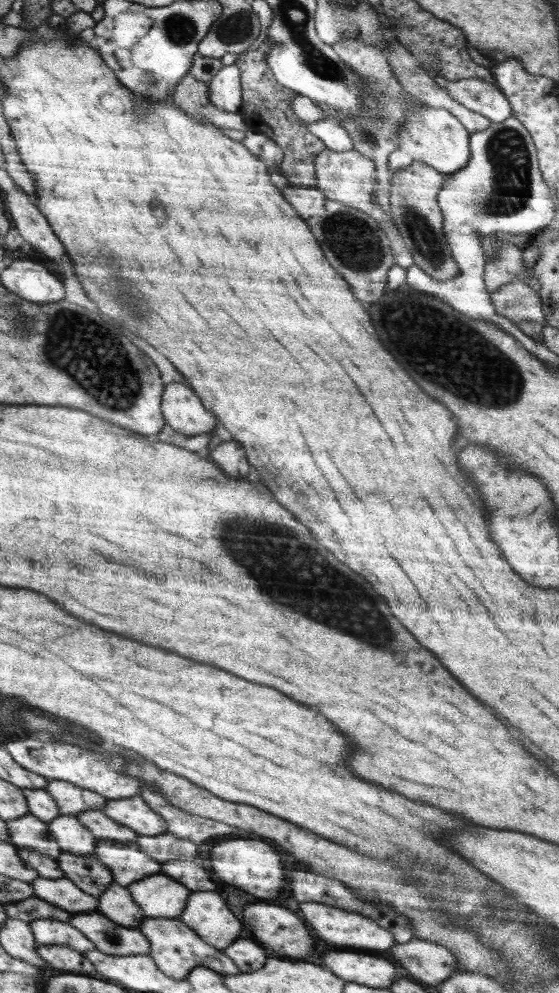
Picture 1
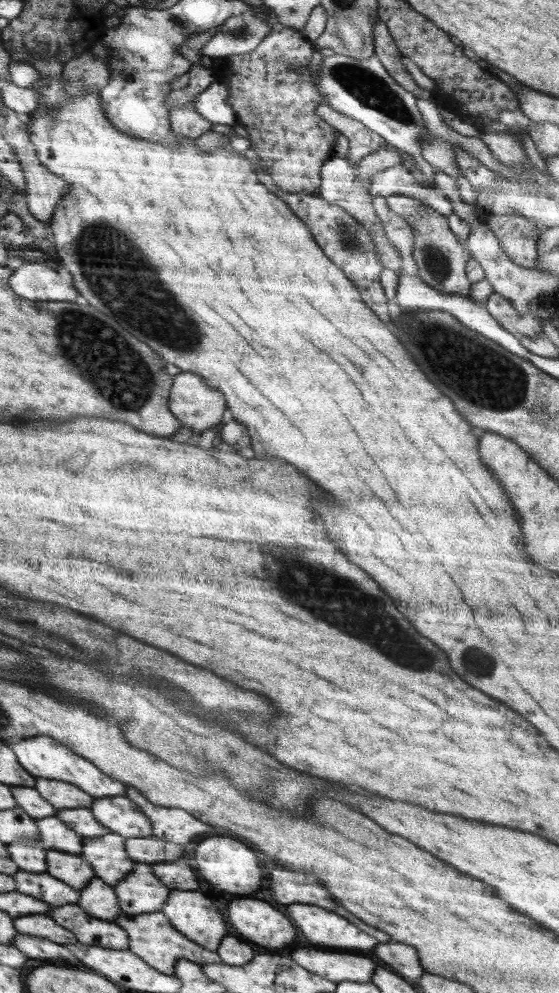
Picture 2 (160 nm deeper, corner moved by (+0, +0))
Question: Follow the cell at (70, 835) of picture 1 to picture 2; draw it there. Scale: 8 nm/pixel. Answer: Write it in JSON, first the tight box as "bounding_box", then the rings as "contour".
{"bounding_box":[36,815,84,855],"contour":[[[52,815],[36,820],[43,836],[41,845],[44,850],[54,849],[80,855],[83,850],[84,836],[75,832],[71,826],[64,824],[58,816]]]}

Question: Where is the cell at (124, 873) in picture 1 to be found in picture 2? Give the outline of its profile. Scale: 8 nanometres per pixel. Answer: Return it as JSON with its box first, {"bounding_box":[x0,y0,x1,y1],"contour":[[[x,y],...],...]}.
{"bounding_box":[80,833,136,886],"contour":[[[115,833],[85,838],[80,855],[93,865],[96,876],[114,886],[136,868],[126,851],[126,840]]]}

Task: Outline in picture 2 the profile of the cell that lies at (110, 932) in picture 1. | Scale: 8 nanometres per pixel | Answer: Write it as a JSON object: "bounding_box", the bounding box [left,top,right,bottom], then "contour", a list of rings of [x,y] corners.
{"bounding_box":[46,904,130,950],"contour":[[[77,904],[52,907],[46,914],[73,932],[82,944],[118,950],[130,946],[130,935],[121,925],[92,916]]]}

